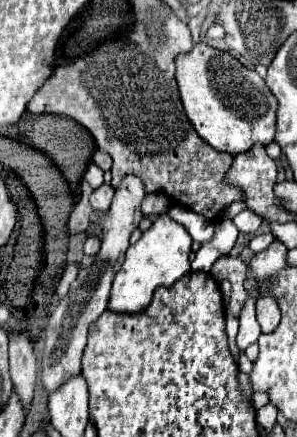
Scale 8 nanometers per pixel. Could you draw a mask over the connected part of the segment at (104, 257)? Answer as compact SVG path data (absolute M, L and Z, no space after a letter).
M125 175L115 189L109 213L103 217L103 245L95 257L95 263L89 269L79 269L77 279L73 281L69 293L57 307L53 309L47 329L45 329L45 345L41 355L41 381L47 391L53 391L63 383L67 377L81 371L81 355L87 345L87 329L109 305L111 281L115 273L123 265L125 251L129 247L131 231L137 229L143 213L141 203L147 197L147 191L137 175Z

